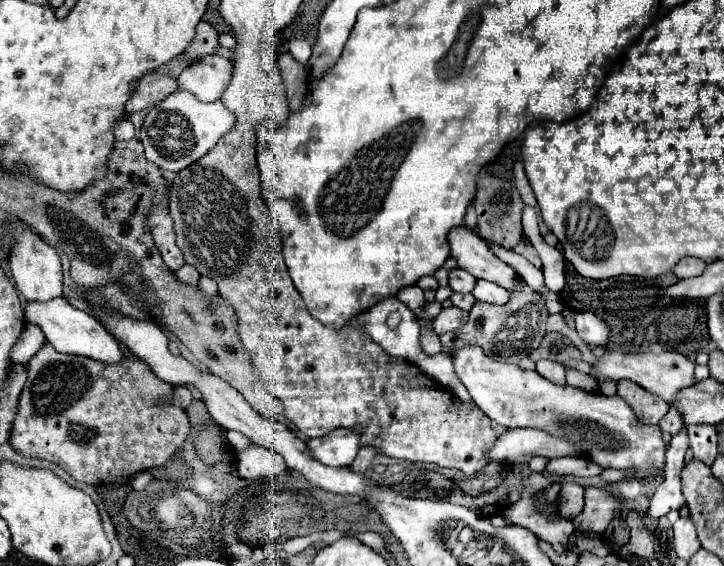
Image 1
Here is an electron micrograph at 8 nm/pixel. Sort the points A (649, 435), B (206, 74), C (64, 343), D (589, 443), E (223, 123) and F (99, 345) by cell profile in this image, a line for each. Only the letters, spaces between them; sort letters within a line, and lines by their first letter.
A D
B
C F
E

